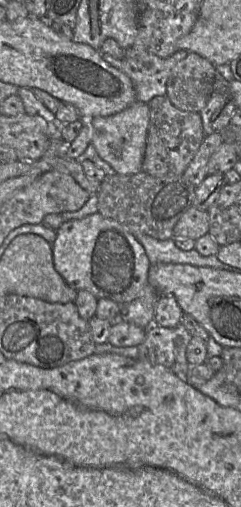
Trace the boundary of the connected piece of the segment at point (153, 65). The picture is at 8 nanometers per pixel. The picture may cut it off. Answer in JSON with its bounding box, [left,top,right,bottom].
[101,47,189,103]

